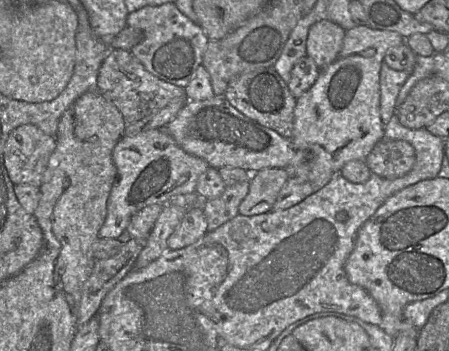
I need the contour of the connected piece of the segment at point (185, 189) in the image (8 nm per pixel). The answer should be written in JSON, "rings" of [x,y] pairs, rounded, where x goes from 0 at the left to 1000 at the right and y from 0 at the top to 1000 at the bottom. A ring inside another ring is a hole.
{"rings":[[[365,365],[274,385],[256,413],[249,453],[261,501],[238,575],[238,613],[220,678],[263,681],[296,610],[339,581],[376,581],[392,556],[434,547],[443,501],[463,464],[405,427]]]}

